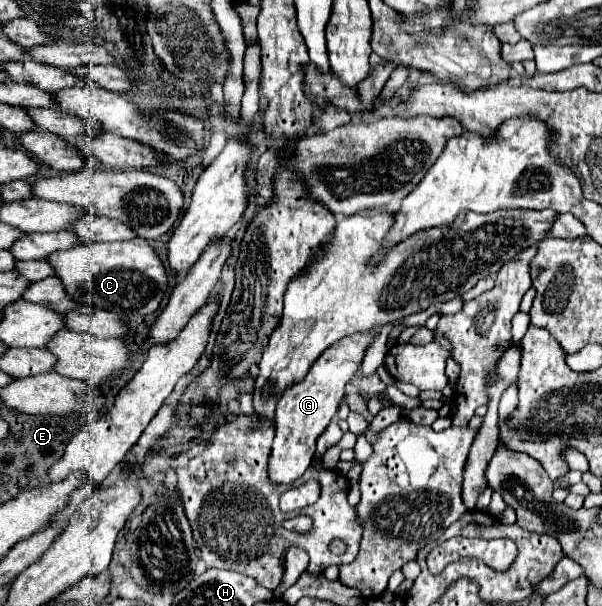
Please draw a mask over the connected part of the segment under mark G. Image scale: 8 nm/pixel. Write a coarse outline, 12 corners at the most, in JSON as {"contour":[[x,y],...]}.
{"contour":[[352,334],[284,392],[272,484],[308,470],[374,334]]}

